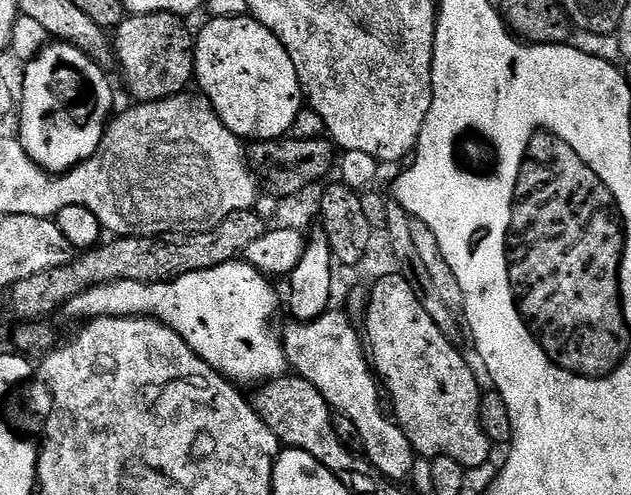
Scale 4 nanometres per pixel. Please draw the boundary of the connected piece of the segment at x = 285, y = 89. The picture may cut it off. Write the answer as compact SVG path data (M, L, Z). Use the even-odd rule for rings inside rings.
M251 16L209 17L207 21L200 34L198 30L194 38L195 85L210 100L222 124L226 124L226 128L230 128L230 132L234 132L241 140L273 142L275 138L285 137L291 131L294 116L298 116L306 102L298 72L294 68L294 60L290 60L290 52L286 52L286 48L278 40L278 36L270 32L270 28Z

